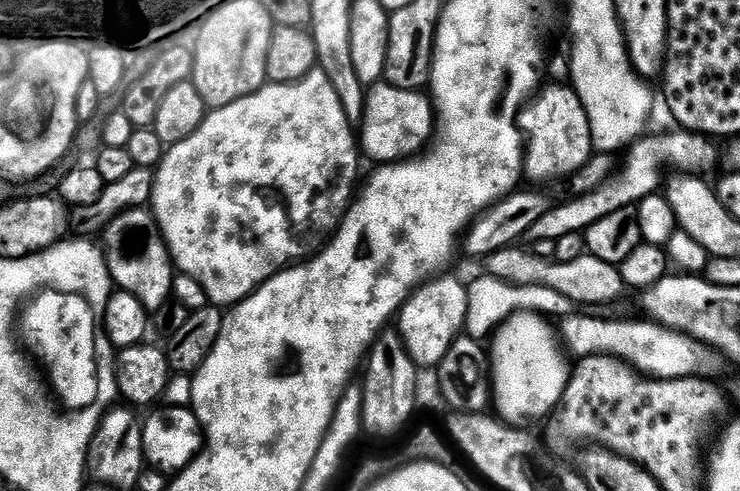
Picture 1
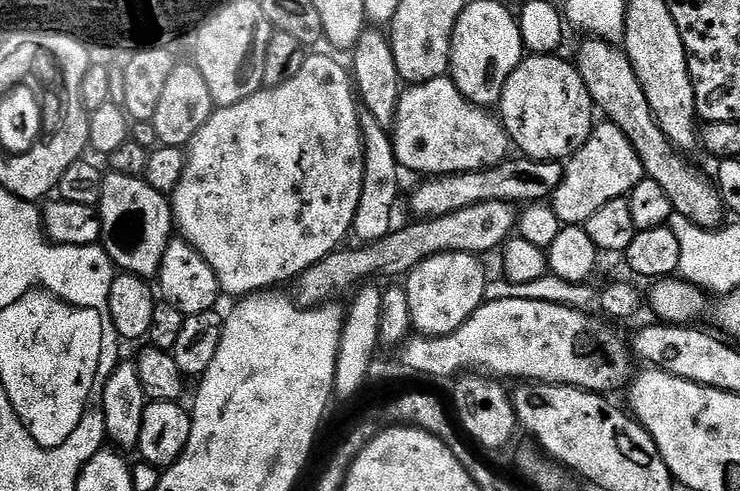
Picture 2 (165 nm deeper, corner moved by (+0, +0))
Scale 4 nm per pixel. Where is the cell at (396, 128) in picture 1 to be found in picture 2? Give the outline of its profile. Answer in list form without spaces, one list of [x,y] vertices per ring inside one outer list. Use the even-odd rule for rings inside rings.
[[[447,75],[434,78],[425,84],[413,84],[405,87],[400,94],[392,143],[396,146],[396,161],[405,173],[421,172],[424,178],[443,178],[461,174],[483,173],[496,170],[510,152],[510,141],[503,124],[495,115],[487,116],[487,111],[474,105],[459,92],[456,83]]]

